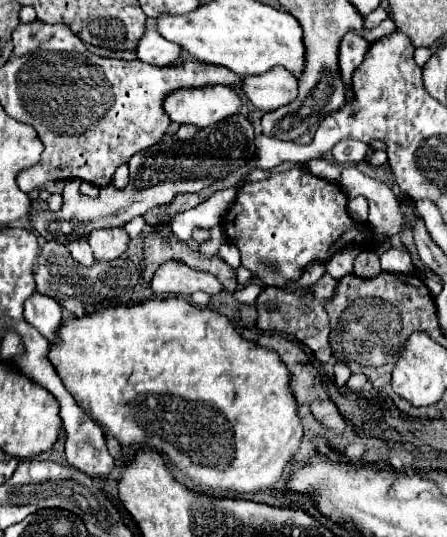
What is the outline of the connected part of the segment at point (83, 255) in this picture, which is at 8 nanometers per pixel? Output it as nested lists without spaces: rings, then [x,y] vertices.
[[[85,238],[71,242],[71,244],[69,244],[69,252],[71,252],[73,260],[79,262],[81,266],[91,266],[91,264],[95,262],[93,252],[91,252],[91,248],[89,248],[89,244],[87,244]]]

